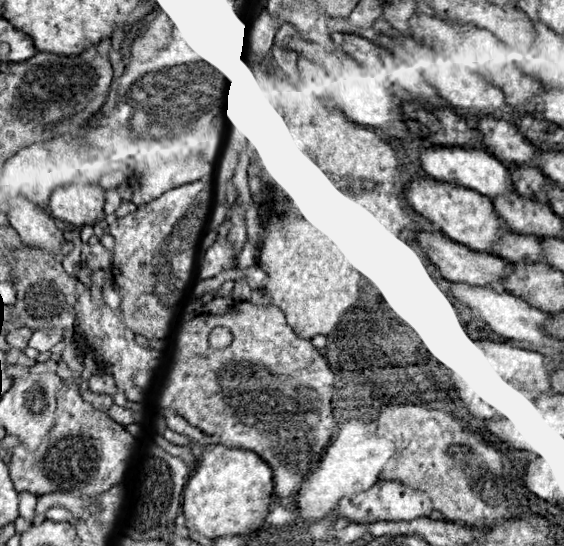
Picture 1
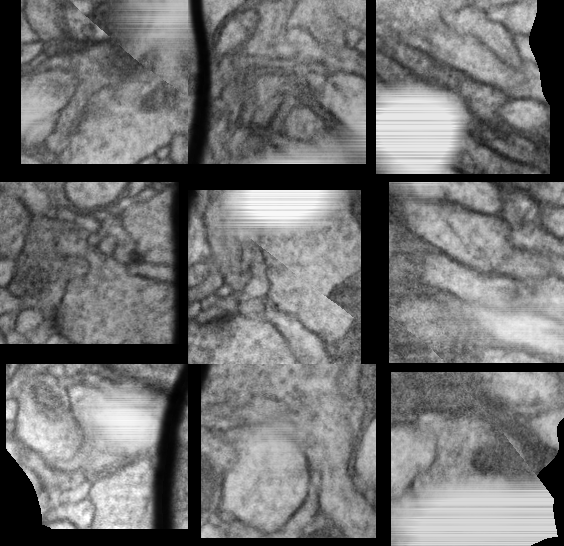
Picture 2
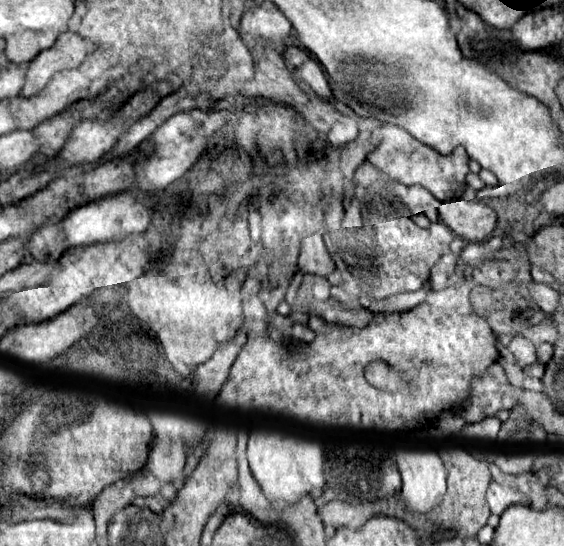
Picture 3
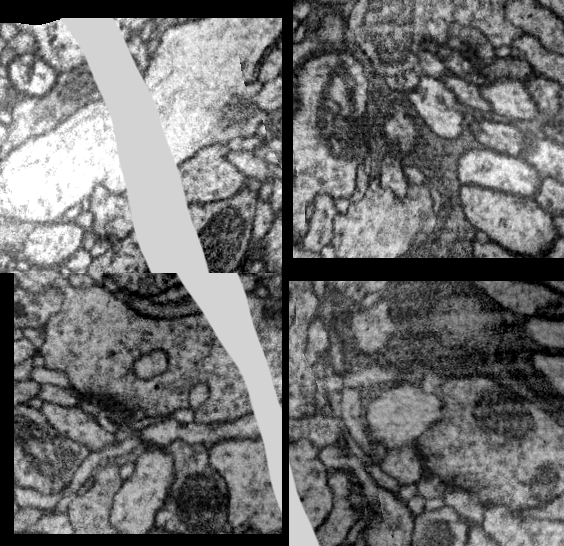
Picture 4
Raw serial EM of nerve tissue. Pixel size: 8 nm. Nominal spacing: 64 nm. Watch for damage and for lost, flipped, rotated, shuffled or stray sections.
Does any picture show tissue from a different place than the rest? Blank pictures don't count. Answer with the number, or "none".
none

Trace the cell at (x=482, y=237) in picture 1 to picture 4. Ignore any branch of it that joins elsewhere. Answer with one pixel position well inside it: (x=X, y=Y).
(x=520, y=224)

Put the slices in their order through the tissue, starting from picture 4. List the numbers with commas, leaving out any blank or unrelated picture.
4, 3, 2, 1

